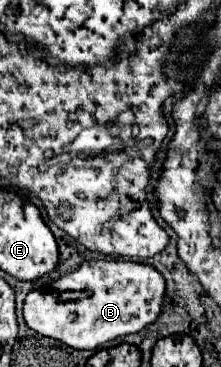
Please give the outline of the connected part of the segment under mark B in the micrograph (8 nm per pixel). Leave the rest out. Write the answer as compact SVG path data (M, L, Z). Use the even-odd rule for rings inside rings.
M89 260L77 270L63 274L49 284L49 290L33 288L25 296L25 324L41 336L55 338L75 350L95 350L97 346L125 334L133 334L153 324L165 298L163 276L147 264L127 260ZM73 290L91 290L88 298L61 302L57 294Z

